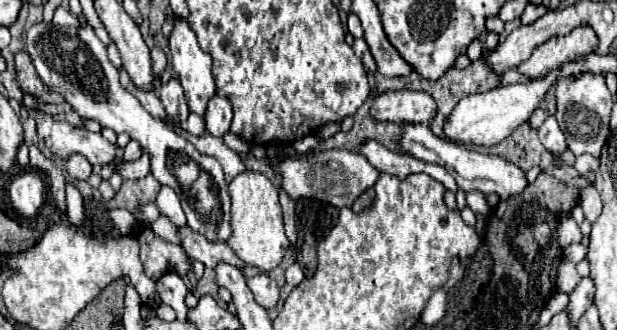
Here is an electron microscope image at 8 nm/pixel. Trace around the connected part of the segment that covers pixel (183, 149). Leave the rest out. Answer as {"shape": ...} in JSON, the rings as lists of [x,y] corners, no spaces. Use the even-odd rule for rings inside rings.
{"shape":[[[36,23],[28,29],[26,33],[26,51],[30,53],[34,67],[40,75],[40,79],[54,91],[58,91],[70,105],[72,109],[82,117],[82,119],[92,119],[98,121],[102,127],[110,127],[116,133],[126,131],[134,141],[140,143],[140,147],[150,155],[152,161],[152,175],[162,183],[172,187],[180,201],[182,209],[186,213],[188,225],[196,231],[208,237],[210,241],[228,241],[230,237],[230,195],[228,195],[228,185],[224,181],[222,167],[214,157],[206,157],[190,145],[184,137],[176,135],[170,127],[166,127],[162,121],[154,119],[142,105],[140,101],[128,93],[120,81],[118,81],[118,69],[110,63],[106,55],[106,45],[96,37],[92,27],[76,29],[76,27],[62,27],[54,23]],[[178,159],[192,159],[202,171],[206,171],[212,179],[212,187],[216,189],[218,195],[218,215],[216,211],[210,211],[208,215],[202,215],[192,201],[184,195],[176,175],[174,175],[174,163]]]}

